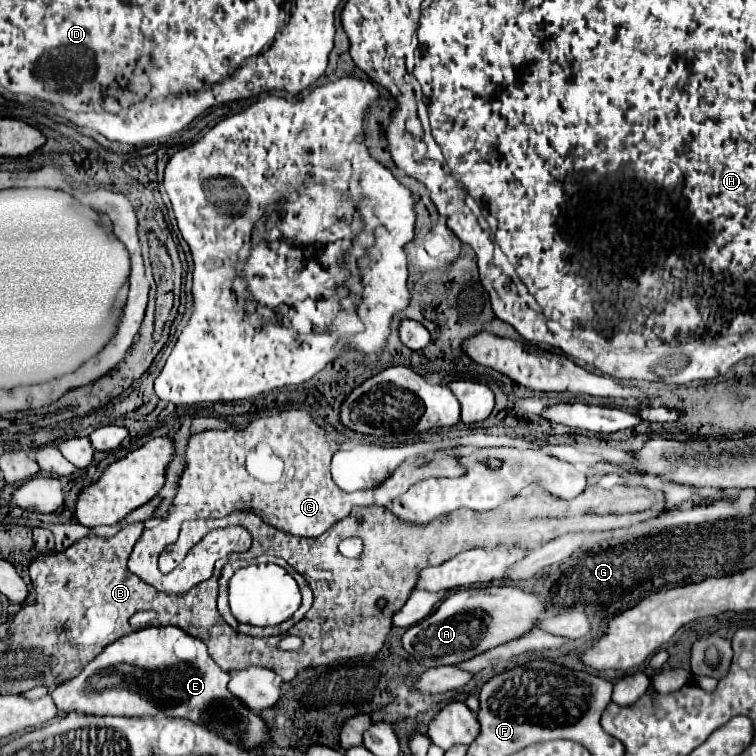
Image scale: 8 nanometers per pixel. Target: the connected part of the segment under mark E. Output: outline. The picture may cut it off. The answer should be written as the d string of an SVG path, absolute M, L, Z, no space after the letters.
M148 626L138 632L132 632L128 636L122 636L120 640L112 642L98 654L78 676L64 682L52 692L54 704L60 712L84 712L84 714L110 714L110 716L178 716L178 718L190 718L192 722L206 726L208 730L216 732L218 736L226 738L228 742L244 748L254 750L258 746L264 746L270 738L266 720L250 710L240 698L236 698L228 690L230 672L224 672L208 654L204 642L198 638L192 638L178 626Z

